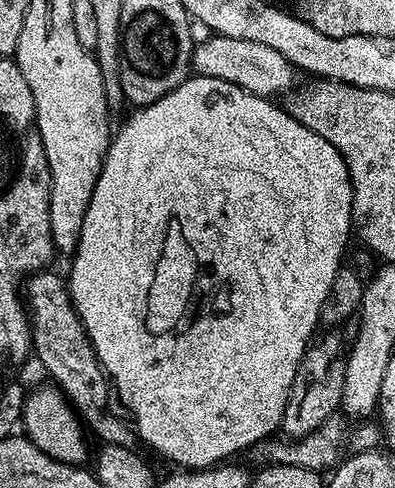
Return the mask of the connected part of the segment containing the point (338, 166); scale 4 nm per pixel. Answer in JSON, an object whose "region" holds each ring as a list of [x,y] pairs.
{"region":[[[190,76],[179,88],[155,100],[155,104],[134,109],[133,115],[118,130],[116,127],[112,135],[95,192],[91,192],[91,204],[87,204],[87,216],[83,216],[77,248],[71,255],[73,263],[67,273],[69,298],[101,362],[101,369],[111,379],[112,389],[113,386],[117,389],[122,404],[129,409],[128,417],[138,439],[182,470],[210,469],[232,459],[229,457],[236,450],[248,451],[250,446],[278,433],[297,369],[307,343],[314,337],[313,329],[319,326],[321,309],[336,272],[343,266],[341,257],[349,234],[351,238],[353,185],[343,156],[323,136],[296,122],[288,109],[281,107],[280,110],[275,103],[258,94],[248,94],[227,80]]]}

